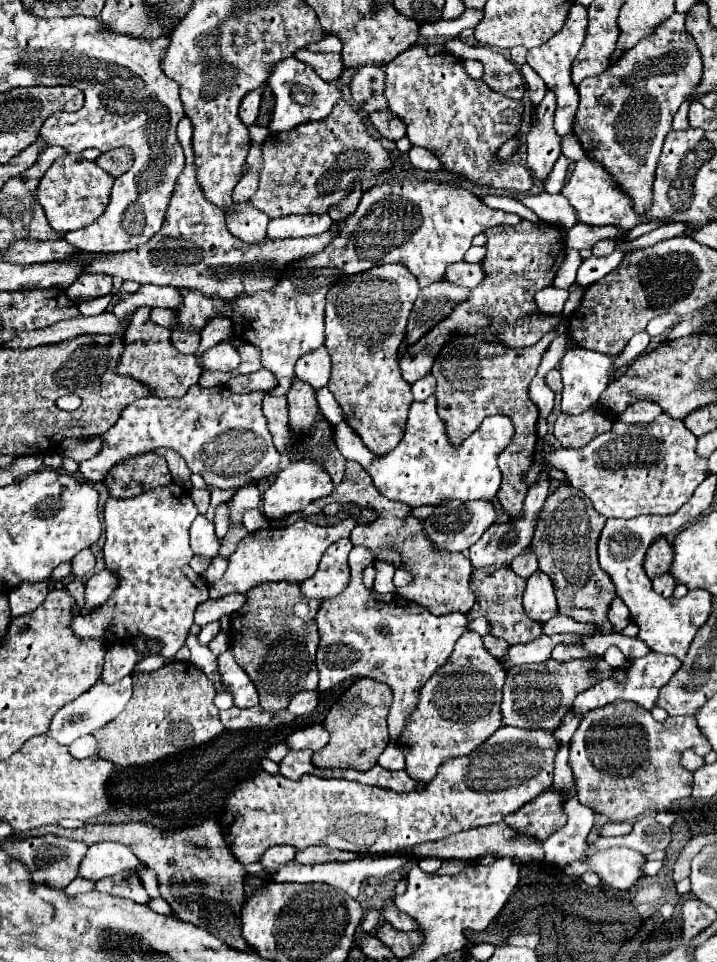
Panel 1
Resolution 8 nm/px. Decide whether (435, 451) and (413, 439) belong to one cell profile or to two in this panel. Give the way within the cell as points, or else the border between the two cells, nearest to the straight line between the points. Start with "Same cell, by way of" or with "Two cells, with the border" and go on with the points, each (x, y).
Same cell, by way of (424, 444)

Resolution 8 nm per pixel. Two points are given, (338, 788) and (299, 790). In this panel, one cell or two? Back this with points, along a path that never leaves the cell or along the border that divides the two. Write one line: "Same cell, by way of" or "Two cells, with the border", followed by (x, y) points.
Same cell, by way of (318, 785)

